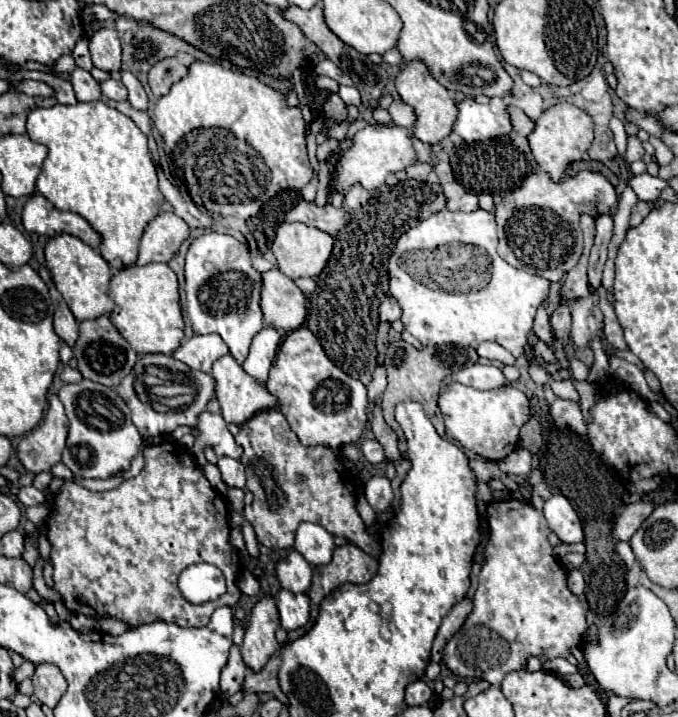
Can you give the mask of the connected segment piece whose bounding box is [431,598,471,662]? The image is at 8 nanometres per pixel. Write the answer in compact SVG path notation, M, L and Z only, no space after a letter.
M465 598L465 600L461 600L459 604L455 604L455 606L451 608L451 612L443 618L443 624L441 624L441 628L439 628L437 636L435 636L433 650L431 650L431 660L433 660L433 662L441 662L441 658L443 658L443 648L445 648L447 640L463 626L463 622L465 622L465 618L469 616L469 612L471 612L471 600Z

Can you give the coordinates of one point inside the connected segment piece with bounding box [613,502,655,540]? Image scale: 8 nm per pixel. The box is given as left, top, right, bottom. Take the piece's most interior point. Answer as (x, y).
(628, 523)

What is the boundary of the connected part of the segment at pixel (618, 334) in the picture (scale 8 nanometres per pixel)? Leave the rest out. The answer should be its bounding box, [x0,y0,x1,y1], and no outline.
[598,285,627,350]

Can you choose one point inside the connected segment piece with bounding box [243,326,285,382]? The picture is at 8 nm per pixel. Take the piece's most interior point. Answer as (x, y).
(264, 347)

